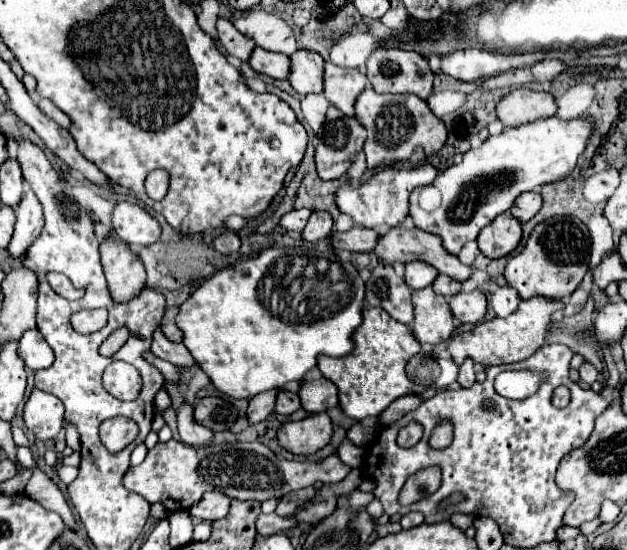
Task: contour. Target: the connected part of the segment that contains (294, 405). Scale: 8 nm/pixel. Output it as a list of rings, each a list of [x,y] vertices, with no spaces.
[[[281,390],[281,394],[277,394],[277,406],[275,406],[277,414],[289,416],[289,414],[293,414],[299,408],[301,408],[301,404],[299,404],[299,396],[295,392]]]

